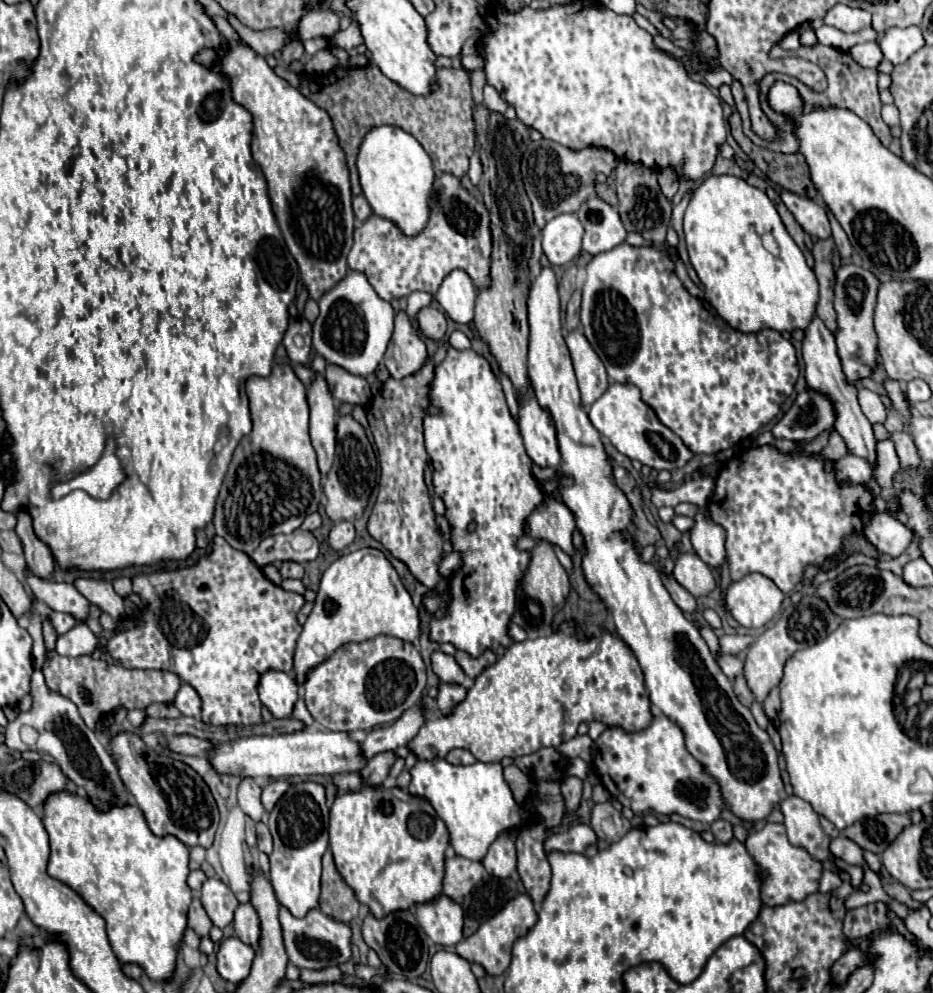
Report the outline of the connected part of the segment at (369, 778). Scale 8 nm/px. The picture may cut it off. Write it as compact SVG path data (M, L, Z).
M394 751L378 753L378 755L374 755L374 757L368 761L368 765L366 765L360 773L362 773L362 777L366 779L368 785L376 787L376 785L380 785L380 783L388 777L394 761L396 761L396 753L394 753Z

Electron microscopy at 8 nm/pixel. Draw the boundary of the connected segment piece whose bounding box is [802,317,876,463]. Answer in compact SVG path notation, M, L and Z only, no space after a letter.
M814 317L810 327L806 329L806 337L802 343L802 357L806 363L806 383L812 391L826 395L834 407L834 415L836 420L834 428L848 443L848 451L852 455L858 455L868 459L870 463L874 463L874 447L876 447L876 439L872 435L872 425L864 417L864 413L860 411L860 405L856 401L856 387L852 383L848 383L842 365L840 365L840 357L836 353L836 341L834 335L826 329L826 325Z

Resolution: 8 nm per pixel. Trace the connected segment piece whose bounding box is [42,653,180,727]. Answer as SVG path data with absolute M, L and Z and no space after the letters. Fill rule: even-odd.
M52 655L44 663L44 677L46 685L52 691L62 693L64 697L72 699L80 707L80 715L90 727L90 723L96 723L98 717L108 715L118 705L124 705L126 709L146 709L152 703L172 703L176 697L176 691L180 689L180 677L172 671L156 671L156 669L126 669L118 663L106 663L102 659L92 659L90 655L82 657L62 657ZM84 689L92 693L90 701L84 701Z

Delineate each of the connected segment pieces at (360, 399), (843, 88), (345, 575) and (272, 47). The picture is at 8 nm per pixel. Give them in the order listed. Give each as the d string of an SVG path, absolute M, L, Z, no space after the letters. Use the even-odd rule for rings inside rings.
M326 365L324 379L336 401L350 405L366 405L370 401L370 387L364 377L352 375L336 365Z
M816 45L816 47L800 47L796 51L790 51L790 53L784 53L784 55L792 55L792 57L802 57L806 61L812 61L816 63L828 77L828 89L822 91L822 93L814 93L814 91L808 91L808 87L804 87L800 81L792 79L792 77L784 77L784 75L772 75L774 79L780 79L780 81L786 81L790 83L792 87L798 89L800 97L802 97L802 111L804 113L812 113L816 109L828 109L828 107L838 107L838 109L848 109L852 113L856 113L862 121L866 121L870 125L870 129L874 131L874 135L880 139L880 143L884 147L890 145L892 141L892 135L890 135L890 127L880 119L880 109L882 109L882 103L880 103L880 95L878 95L878 87L876 87L876 81L878 81L878 73L876 69L864 69L860 67L846 51L840 51L840 49L834 49L834 47L824 47L824 45Z
M358 549L336 559L322 574L314 607L298 637L294 655L296 683L304 683L304 675L322 663L344 643L360 643L376 635L392 635L414 643L420 635L418 609L412 605L396 569L378 549Z
M228 17L228 21L234 25L234 29L240 33L240 37L262 57L266 55L276 55L276 59L280 61L280 47L284 47L284 31L276 31L276 29L266 29L266 31L252 31L244 25L240 25L240 21L236 17Z

